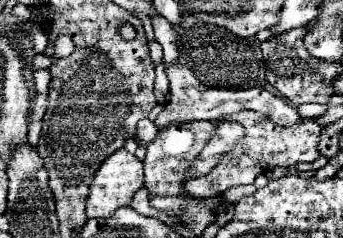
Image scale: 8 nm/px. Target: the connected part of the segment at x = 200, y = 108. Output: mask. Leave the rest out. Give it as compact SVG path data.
M164 61L164 67L166 67L168 81L170 81L170 99L164 105L164 111L156 119L158 129L162 125L168 125L168 123L186 123L186 121L198 121L198 119L218 119L222 115L238 113L242 109L260 111L260 113L268 115L270 119L274 119L274 123L280 125L280 127L294 127L296 123L308 121L308 119L300 117L296 107L286 105L280 97L272 95L266 89L256 89L256 87L254 89L210 89L210 87L202 85L192 75L192 71L186 65L182 65L182 63L168 63L168 61Z

